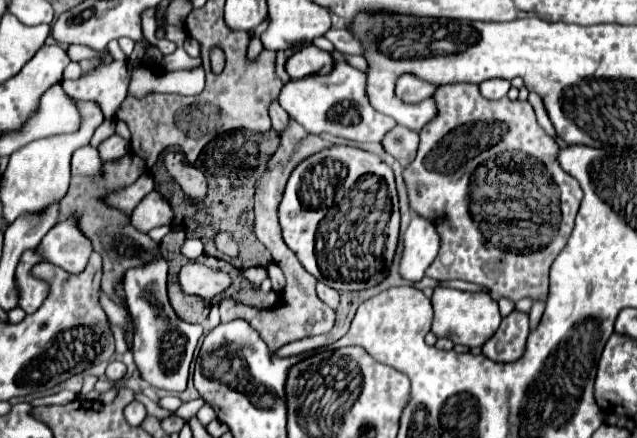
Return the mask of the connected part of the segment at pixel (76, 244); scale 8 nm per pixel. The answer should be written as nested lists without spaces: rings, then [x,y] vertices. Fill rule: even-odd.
[[[67,217],[65,221],[59,221],[49,229],[35,251],[49,263],[59,265],[69,273],[79,273],[87,265],[93,243],[79,229],[79,219]]]

